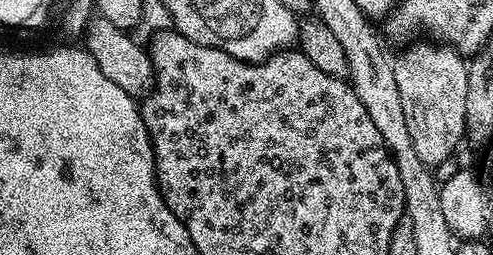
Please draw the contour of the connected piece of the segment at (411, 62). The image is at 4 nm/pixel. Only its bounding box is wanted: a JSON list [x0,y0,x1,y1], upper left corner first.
[393,41,469,165]

